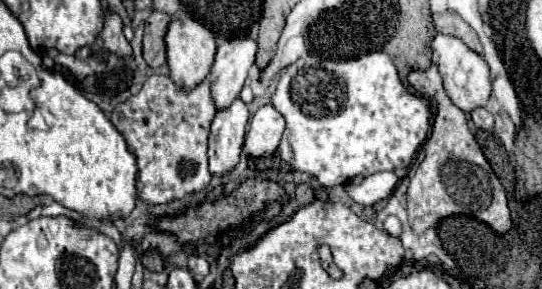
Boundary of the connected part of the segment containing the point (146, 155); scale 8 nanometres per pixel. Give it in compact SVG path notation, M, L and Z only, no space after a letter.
M159 74L149 76L143 88L135 96L127 98L125 102L119 102L113 108L111 122L125 136L129 150L137 156L139 182L141 182L139 198L145 204L169 204L173 200L181 200L189 194L201 192L209 184L211 172L207 168L207 138L209 138L209 126L215 114L217 110L215 110L207 80L199 84L195 90L185 92L185 90L179 90L169 76L159 76Z

